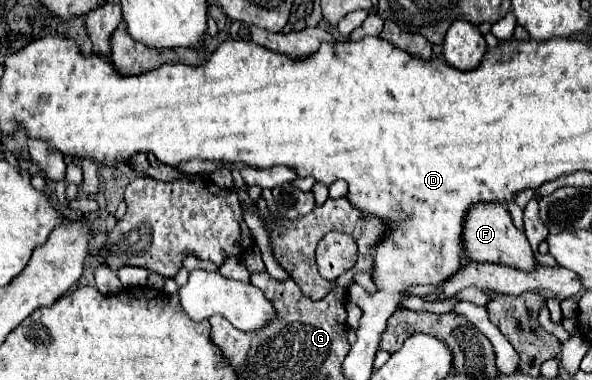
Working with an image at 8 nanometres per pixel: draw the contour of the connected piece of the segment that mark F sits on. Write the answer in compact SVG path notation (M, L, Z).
M489 202L489 204L473 204L465 216L463 222L463 248L465 256L473 262L497 262L497 264L509 264L515 268L535 268L535 256L531 250L531 244L527 236L517 230L511 222L511 216L501 202Z

